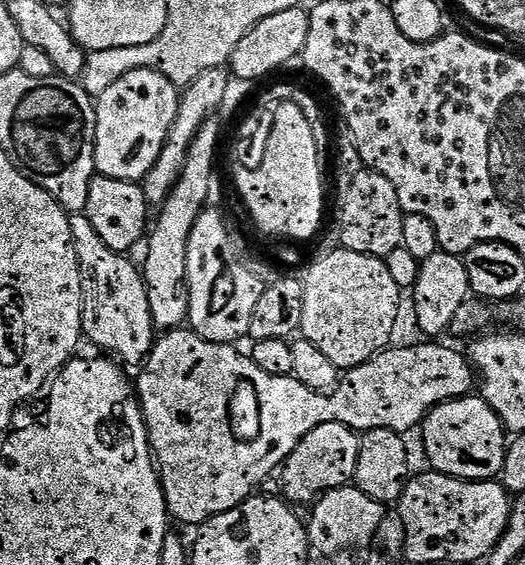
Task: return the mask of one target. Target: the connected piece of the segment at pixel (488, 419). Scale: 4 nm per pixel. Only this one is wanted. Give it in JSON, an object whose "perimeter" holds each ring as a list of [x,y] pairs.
{"perimeter":[[[481,395],[457,397],[455,401],[445,401],[430,410],[424,422],[426,437],[430,440],[430,461],[439,473],[458,477],[462,481],[493,481],[502,473],[506,465],[508,430],[498,412]]]}

